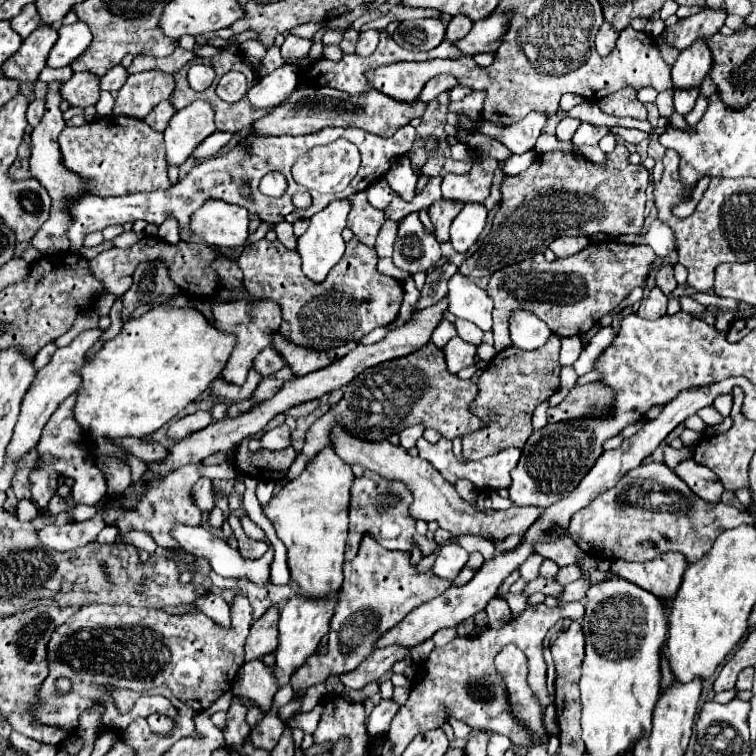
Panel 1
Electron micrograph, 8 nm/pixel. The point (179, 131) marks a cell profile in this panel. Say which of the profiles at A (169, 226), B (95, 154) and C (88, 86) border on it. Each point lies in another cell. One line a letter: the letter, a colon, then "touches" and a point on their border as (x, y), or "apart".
A: apart
B: touches (165, 149)
C: apart

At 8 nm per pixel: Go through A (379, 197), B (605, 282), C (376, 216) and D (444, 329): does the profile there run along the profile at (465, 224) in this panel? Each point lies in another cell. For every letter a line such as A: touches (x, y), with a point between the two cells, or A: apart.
A: apart
B: apart
C: apart
D: apart

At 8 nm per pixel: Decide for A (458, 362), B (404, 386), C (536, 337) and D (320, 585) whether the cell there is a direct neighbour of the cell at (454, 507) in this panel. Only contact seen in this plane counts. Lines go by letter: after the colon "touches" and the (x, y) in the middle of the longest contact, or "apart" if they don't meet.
A: apart
B: touches (352, 435)
C: apart
D: touches (339, 457)

